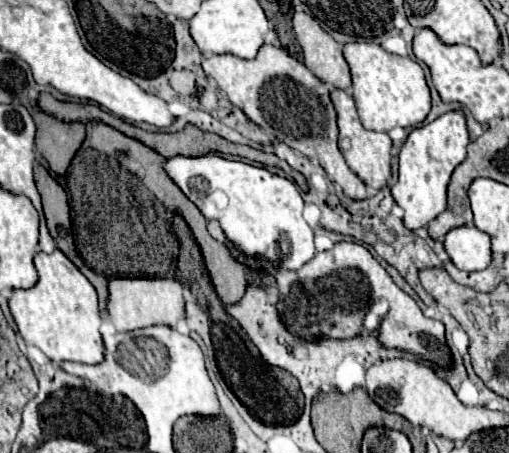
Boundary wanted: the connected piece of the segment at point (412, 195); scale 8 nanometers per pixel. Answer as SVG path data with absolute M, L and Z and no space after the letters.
M451 111L441 115L429 125L417 127L409 133L399 153L399 179L393 185L393 199L405 211L403 223L407 229L417 231L427 227L439 213L447 209L447 183L453 169L465 159L465 147L469 143L465 115Z

